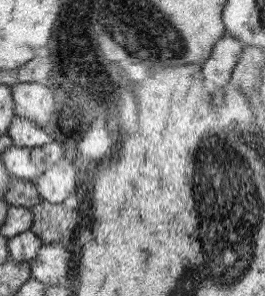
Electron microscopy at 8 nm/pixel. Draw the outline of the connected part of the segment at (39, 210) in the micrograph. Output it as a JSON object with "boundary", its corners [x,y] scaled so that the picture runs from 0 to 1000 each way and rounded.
{"boundary":[[[158,676],[117,709],[132,740],[113,777],[170,824],[260,807],[298,753],[291,706],[253,706],[238,686],[185,686]]]}

